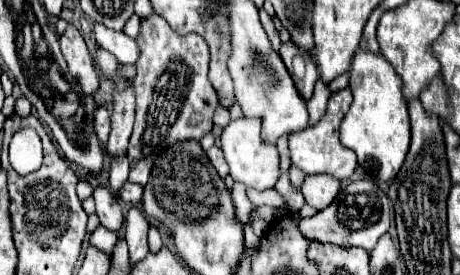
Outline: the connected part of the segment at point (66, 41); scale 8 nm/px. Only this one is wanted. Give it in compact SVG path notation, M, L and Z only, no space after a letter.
M69 25L65 33L59 37L59 45L67 61L67 69L77 79L83 93L95 93L95 89L99 87L99 75L79 29L75 25Z

